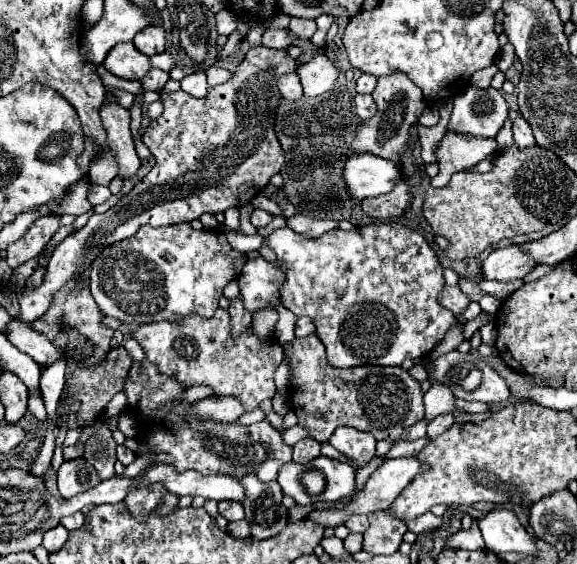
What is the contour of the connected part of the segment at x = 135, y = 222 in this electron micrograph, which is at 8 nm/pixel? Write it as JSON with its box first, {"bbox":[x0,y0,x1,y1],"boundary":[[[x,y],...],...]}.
{"bbox":[20,46,296,322],"boundary":[[[266,46],[250,48],[244,60],[236,66],[232,78],[226,84],[208,88],[208,94],[204,98],[194,98],[186,94],[184,90],[178,92],[166,92],[158,90],[160,102],[164,104],[164,112],[150,122],[146,128],[142,142],[150,148],[154,156],[152,170],[136,184],[136,188],[124,196],[114,208],[110,208],[106,214],[92,214],[88,224],[80,228],[78,232],[64,238],[46,268],[44,282],[38,288],[22,290],[20,292],[20,320],[34,322],[50,308],[54,294],[66,286],[66,282],[82,276],[84,270],[90,270],[96,256],[110,244],[130,238],[138,232],[140,226],[170,226],[170,224],[182,224],[192,222],[200,218],[204,212],[216,214],[224,212],[230,206],[242,206],[248,204],[260,190],[268,184],[268,180],[280,172],[284,164],[284,150],[276,138],[274,132],[274,116],[280,100],[280,92],[275,85],[274,78],[280,78],[284,74],[294,72],[296,62],[286,54],[286,50],[274,50]]]}

